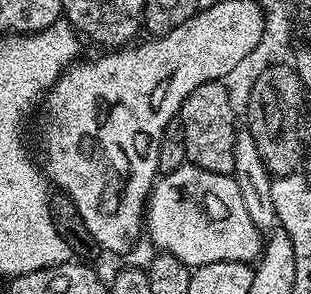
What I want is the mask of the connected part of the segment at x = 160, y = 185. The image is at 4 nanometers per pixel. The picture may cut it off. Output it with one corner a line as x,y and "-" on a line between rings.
188,164
170,174
161,174
154,182
153,189
149,191
143,226
147,238
149,234
158,251
177,257
188,268
223,260
249,262
249,230
251,234
259,234
247,214
239,185
232,176
207,172

